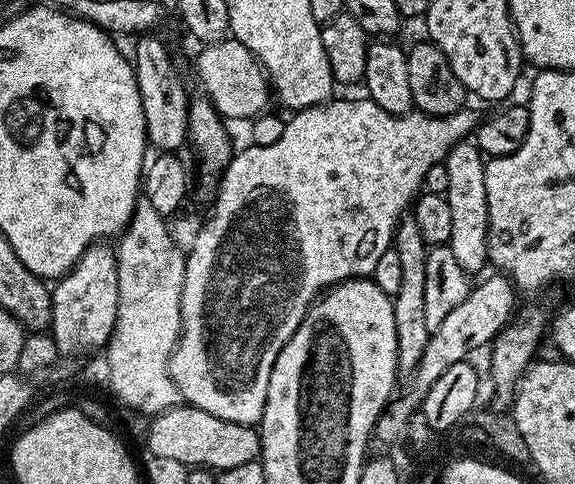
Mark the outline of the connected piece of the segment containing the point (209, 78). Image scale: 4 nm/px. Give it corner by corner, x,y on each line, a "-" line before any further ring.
230,36
220,42
203,45
199,50
202,50
198,54
198,82
202,85
201,93
210,99
210,103
223,119
253,120
267,109
268,75
254,53
244,48
244,44

